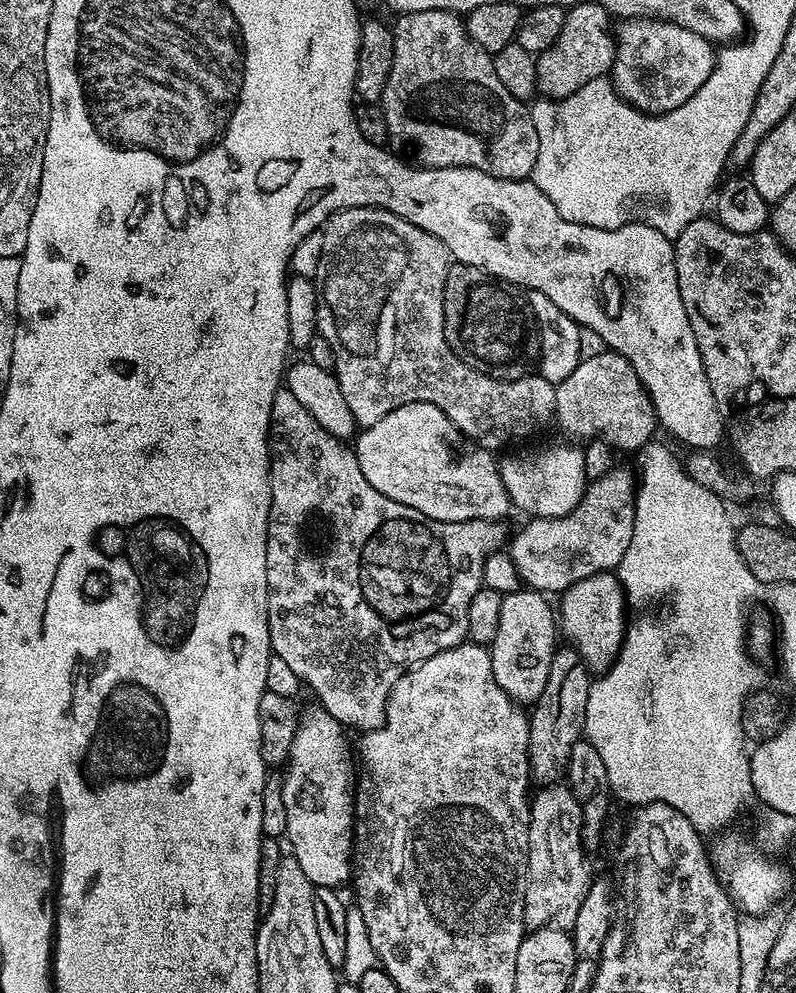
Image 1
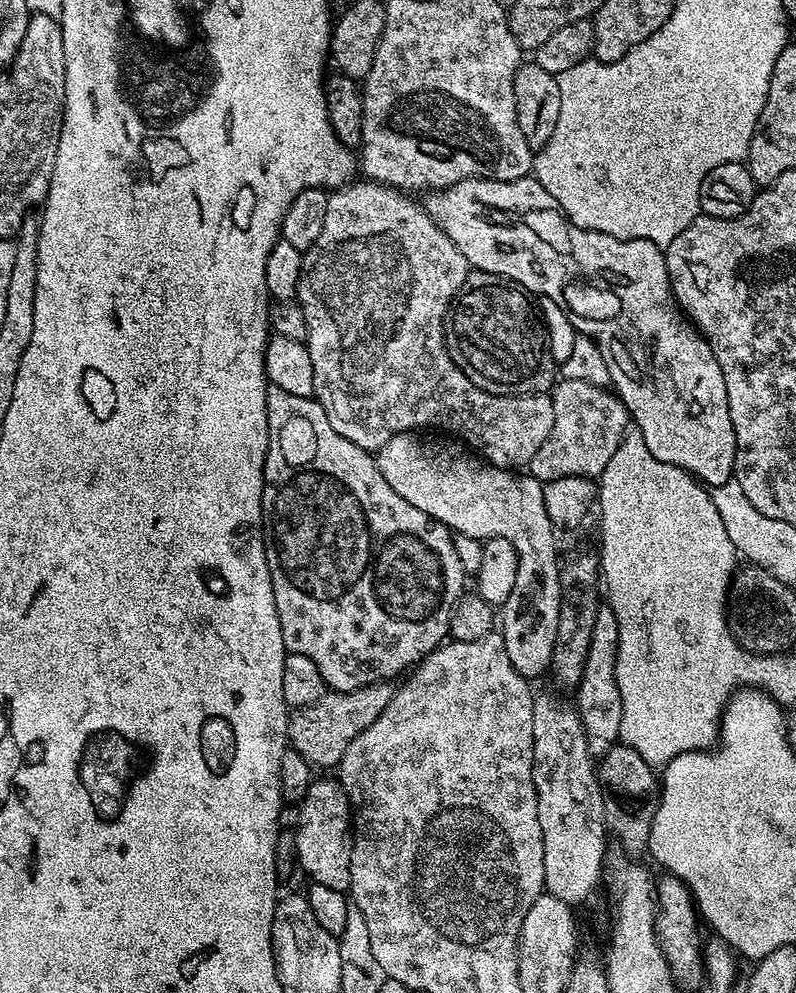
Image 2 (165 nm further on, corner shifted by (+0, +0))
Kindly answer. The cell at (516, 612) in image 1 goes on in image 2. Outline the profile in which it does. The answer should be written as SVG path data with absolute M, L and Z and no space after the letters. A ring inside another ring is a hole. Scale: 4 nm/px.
M415 431L399 432L394 438L390 438L390 442L386 442L386 446L378 449L375 458L378 470L382 470L382 478L386 478L391 488L399 496L406 498L410 506L418 506L422 514L430 514L430 518L442 522L453 533L477 538L501 536L506 538L506 542L510 542L510 546L514 546L518 558L516 584L499 609L498 631L506 642L510 666L514 666L518 674L525 678L540 676L543 672L545 675L552 667L554 638L558 638L561 565L556 564L557 533L550 522L550 514L546 514L544 484L531 474L517 474L494 466L459 443L443 444L440 440L427 440L424 436L427 435L417 434Z

